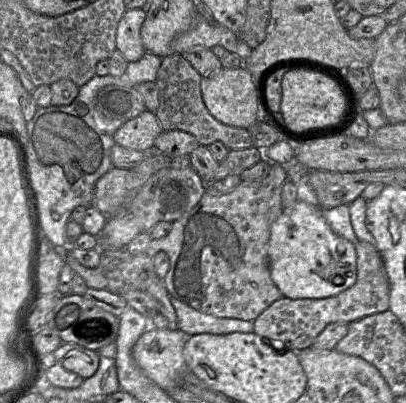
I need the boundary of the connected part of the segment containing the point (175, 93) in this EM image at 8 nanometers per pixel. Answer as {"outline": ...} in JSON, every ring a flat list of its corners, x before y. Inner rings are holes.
{"outline":[[173,53,162,58,156,83,160,92,160,105,155,112,162,129,181,130,195,136,200,145,209,146,215,141,222,142,228,149,246,149,253,141,246,128,223,124,216,120,206,108,201,94,202,76,193,68,183,54]]}

